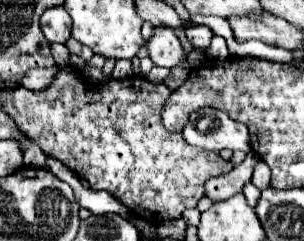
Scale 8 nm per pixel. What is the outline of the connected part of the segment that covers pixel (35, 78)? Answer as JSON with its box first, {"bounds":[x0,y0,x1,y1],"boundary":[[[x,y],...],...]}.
{"bounds":[20,68,56,88],"boundary":[[[32,68],[24,74],[20,84],[24,88],[46,88],[54,76],[56,68]]]}

